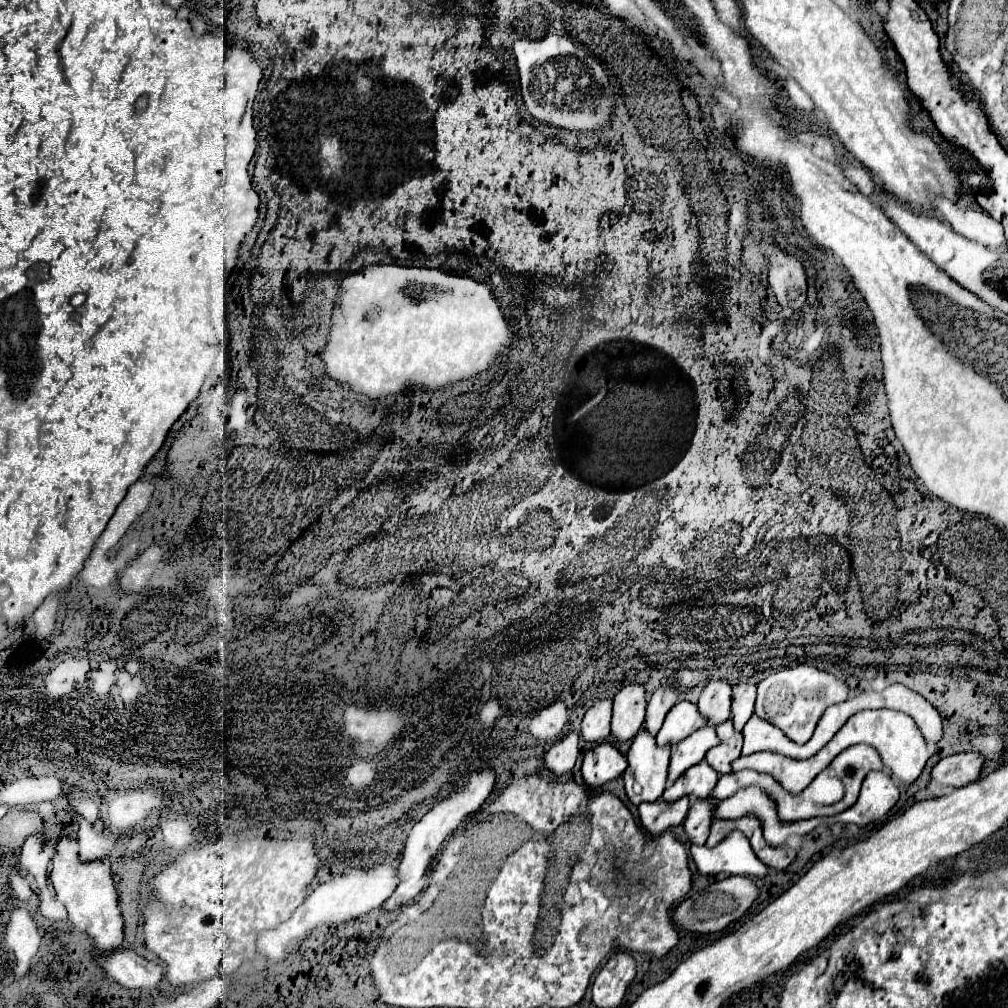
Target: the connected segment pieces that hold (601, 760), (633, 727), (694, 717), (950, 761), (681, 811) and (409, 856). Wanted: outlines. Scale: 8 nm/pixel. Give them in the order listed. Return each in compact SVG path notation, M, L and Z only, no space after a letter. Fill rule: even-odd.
M599 742L595 748L587 750L583 756L583 778L589 786L597 788L617 776L627 768L627 758L611 742Z
M629 684L621 688L615 694L613 702L611 734L617 740L633 738L645 720L645 708L647 708L647 690L643 684Z
M681 700L669 710L669 714L657 734L657 742L659 744L667 744L667 742L677 744L685 736L695 732L697 728L703 728L705 724L707 724L707 720L699 712L697 704L693 704L689 700Z
M979 752L969 754L955 754L949 758L943 758L931 772L931 778L937 780L943 786L967 786L975 782L981 776L981 770L985 766L985 756Z
M683 796L681 800L675 800L675 802L657 800L657 802L639 804L639 818L641 818L641 824L647 828L647 832L657 836L657 834L669 830L671 826L681 824L687 816L687 810L689 810L687 796Z
M483 768L483 770L475 770L475 772L469 772L467 778L465 778L465 784L461 786L459 792L451 794L449 798L437 802L411 830L409 834L409 840L407 840L407 846L405 846L405 854L403 854L403 862L401 862L401 884L397 886L397 890L393 892L393 896L383 904L385 910L393 910L393 908L399 908L399 906L405 906L409 904L425 886L427 878L429 878L429 872L431 872L431 866L435 862L435 856L439 852L439 846L453 834L453 830L473 812L477 812L481 808L481 804L485 802L485 798L491 794L493 790L493 784L495 784L495 770L493 768Z

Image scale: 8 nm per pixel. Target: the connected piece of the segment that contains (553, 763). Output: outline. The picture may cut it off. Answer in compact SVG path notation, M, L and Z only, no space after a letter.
M569 732L563 740L553 744L549 752L545 754L545 764L553 774L565 774L575 766L577 754L579 754L579 734Z

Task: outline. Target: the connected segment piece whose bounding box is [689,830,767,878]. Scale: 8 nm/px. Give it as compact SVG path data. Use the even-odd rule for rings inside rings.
M739 830L729 832L729 836L725 836L725 840L721 840L713 848L705 844L703 846L691 844L689 852L699 872L705 876L725 872L729 876L741 874L741 876L763 878L767 874L767 866L761 864L761 860L757 860L749 840Z

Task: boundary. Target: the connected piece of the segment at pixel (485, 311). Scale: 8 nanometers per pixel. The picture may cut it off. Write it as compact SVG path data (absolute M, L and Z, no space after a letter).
M369 266L343 278L331 318L329 340L321 358L331 378L349 382L357 394L381 398L415 384L425 390L437 390L451 382L471 378L491 364L497 364L515 342L511 324L505 322L489 286L435 268Z

